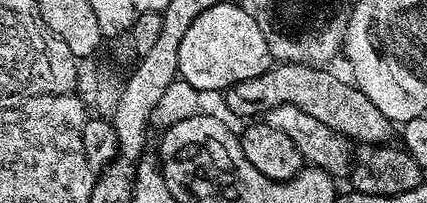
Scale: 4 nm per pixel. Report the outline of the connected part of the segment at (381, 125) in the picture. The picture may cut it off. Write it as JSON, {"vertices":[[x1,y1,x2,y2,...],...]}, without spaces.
{"vertices":[[298,62,273,64,266,74,229,87,224,91,223,98,226,108,244,120,256,119,271,108,291,104,303,108,303,112,315,116,315,120,327,124,327,128,335,128,335,132,357,144,380,146,392,143,395,138,395,123,383,116,383,112,379,112,379,108,367,100,367,96,356,84,349,80,344,82,339,75,332,74,329,68,303,66]]}

